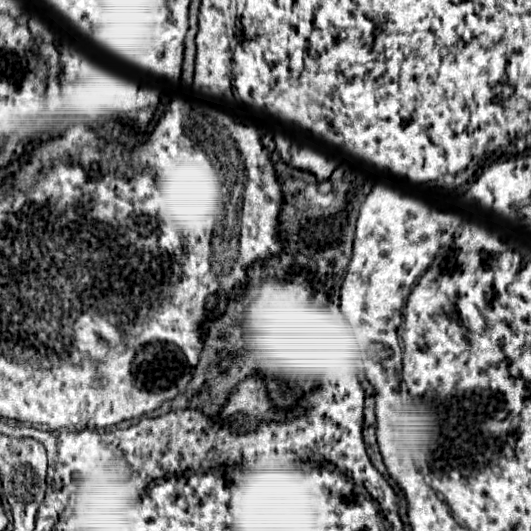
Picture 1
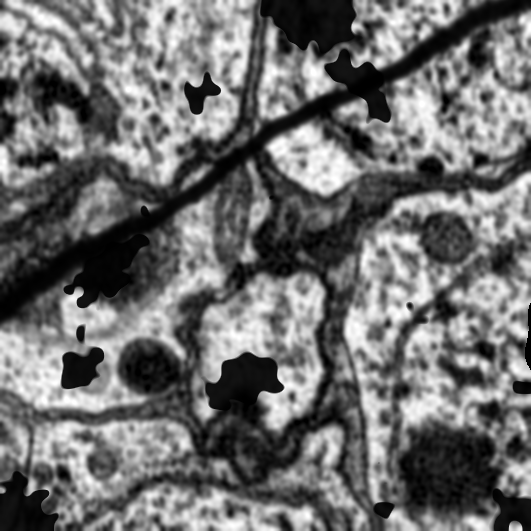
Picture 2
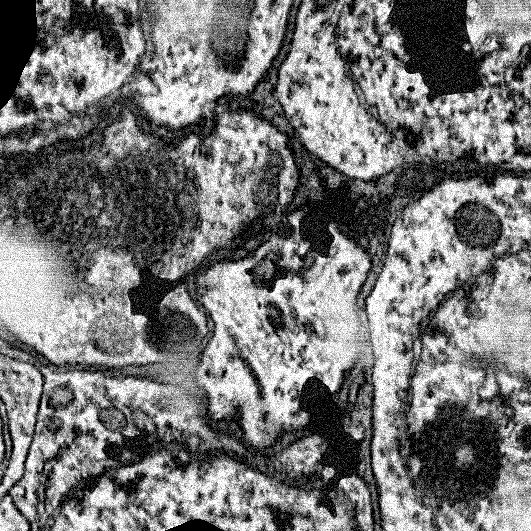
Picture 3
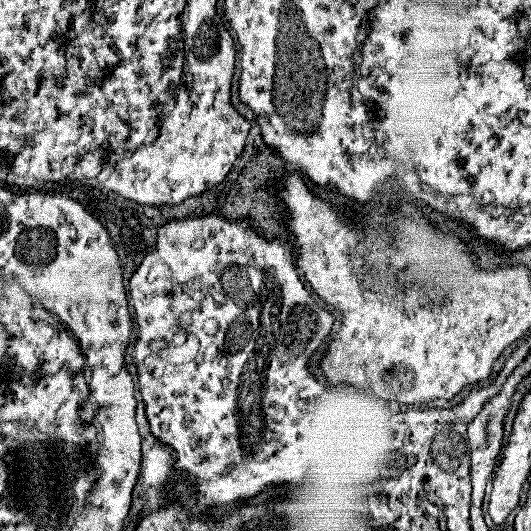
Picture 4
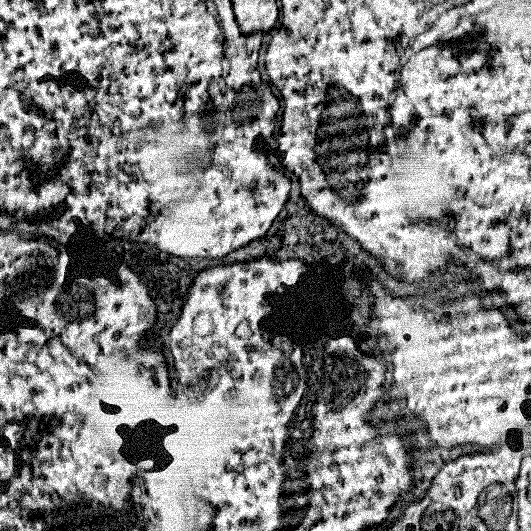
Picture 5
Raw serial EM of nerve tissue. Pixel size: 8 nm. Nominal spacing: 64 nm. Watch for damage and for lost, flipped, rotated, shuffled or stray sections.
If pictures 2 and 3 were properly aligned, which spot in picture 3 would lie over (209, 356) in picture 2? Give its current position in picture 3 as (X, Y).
(230, 322)

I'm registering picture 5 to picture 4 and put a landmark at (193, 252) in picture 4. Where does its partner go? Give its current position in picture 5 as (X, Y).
(237, 305)

